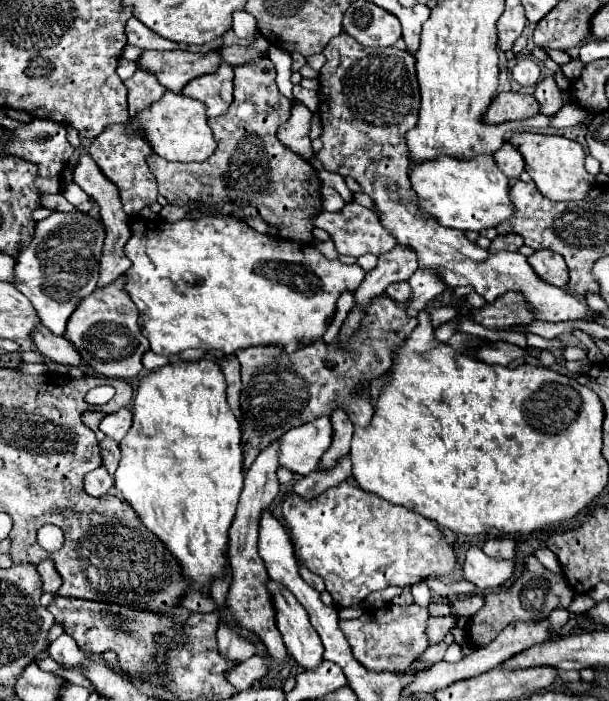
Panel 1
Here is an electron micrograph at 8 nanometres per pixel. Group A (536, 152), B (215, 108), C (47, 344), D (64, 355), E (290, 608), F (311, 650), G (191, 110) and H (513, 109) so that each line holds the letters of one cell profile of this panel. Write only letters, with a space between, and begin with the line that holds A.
A
B
C D
E F
G
H

